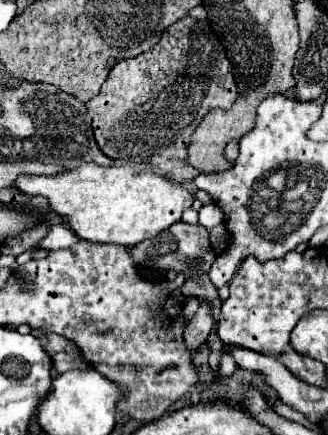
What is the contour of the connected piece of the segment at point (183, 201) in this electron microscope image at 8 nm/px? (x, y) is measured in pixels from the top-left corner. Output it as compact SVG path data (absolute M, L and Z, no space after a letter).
M130 160L112 168L88 162L54 176L20 176L16 186L26 194L46 196L52 210L68 216L68 226L82 240L120 246L138 244L170 228L194 202L194 196L180 184L154 174L146 164Z

